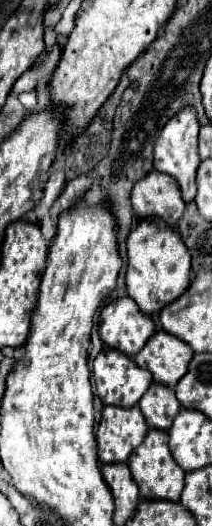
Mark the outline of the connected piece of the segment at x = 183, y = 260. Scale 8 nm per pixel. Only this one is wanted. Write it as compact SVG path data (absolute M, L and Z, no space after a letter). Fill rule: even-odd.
M140 219L130 231L128 241L128 271L126 289L146 315L160 313L166 305L174 303L190 285L190 253L180 235L166 227L160 219Z

